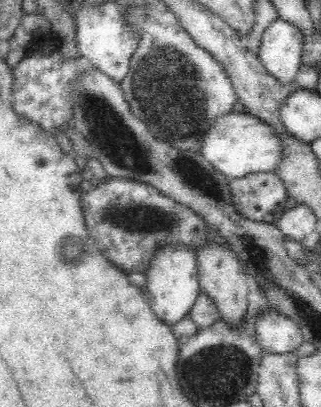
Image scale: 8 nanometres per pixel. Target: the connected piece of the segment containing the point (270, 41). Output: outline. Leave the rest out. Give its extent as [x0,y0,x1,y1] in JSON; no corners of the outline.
[257,19,305,83]

